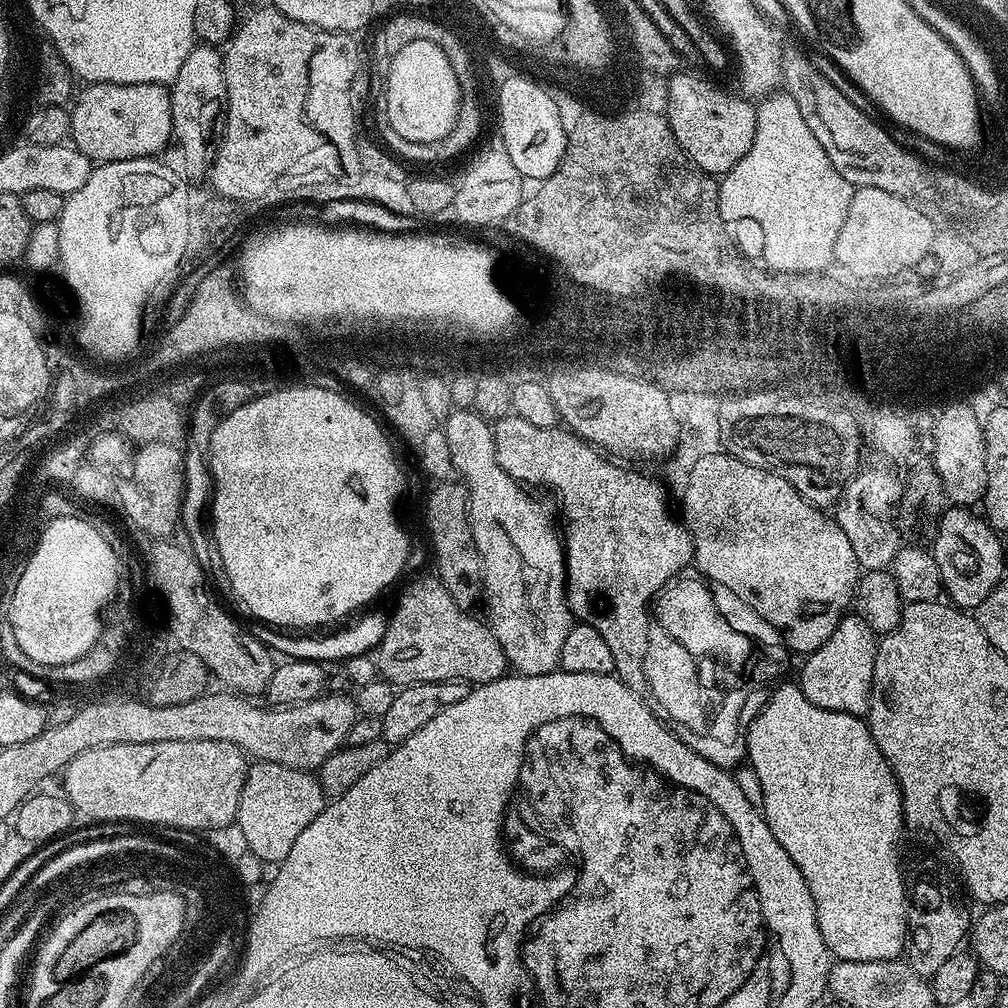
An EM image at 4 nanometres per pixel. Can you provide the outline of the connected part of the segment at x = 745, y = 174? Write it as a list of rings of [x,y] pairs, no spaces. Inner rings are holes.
[[[776,94],[758,104],[754,142],[744,157],[729,172],[723,173],[718,187],[720,216],[723,219],[730,216],[760,216],[760,224],[764,224],[764,236],[768,236],[764,251],[771,256],[788,252],[784,262],[789,269],[804,264],[806,256],[820,253],[828,247],[834,248],[854,191],[852,184],[838,174],[822,143],[814,138],[810,127],[806,126],[794,98],[787,94]]]

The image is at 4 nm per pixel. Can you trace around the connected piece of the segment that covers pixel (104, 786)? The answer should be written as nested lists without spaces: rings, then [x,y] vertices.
[[[199,740],[198,742],[150,742],[149,744],[115,744],[114,746],[102,746],[101,748],[87,748],[82,754],[78,754],[64,769],[63,795],[68,799],[73,809],[92,820],[157,820],[155,823],[161,828],[178,828],[187,832],[205,834],[211,828],[224,828],[235,825],[236,811],[238,810],[238,798],[242,798],[242,786],[250,767],[245,753],[238,746],[230,742],[218,742],[217,740]]]

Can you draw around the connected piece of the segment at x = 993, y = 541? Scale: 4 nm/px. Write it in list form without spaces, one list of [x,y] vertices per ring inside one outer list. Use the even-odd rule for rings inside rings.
[[[964,506],[949,507],[940,520],[936,541],[930,545],[931,554],[937,560],[940,582],[946,596],[948,592],[947,599],[955,607],[965,610],[975,610],[982,602],[986,602],[986,598],[995,590],[996,585],[1001,583],[1003,576],[1000,575],[1004,572],[1004,548],[1000,545],[1001,537],[983,515],[975,516],[972,512],[975,511]]]

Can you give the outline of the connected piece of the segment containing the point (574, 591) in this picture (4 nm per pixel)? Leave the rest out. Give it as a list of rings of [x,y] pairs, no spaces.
[[[509,414],[495,421],[492,433],[498,466],[515,480],[552,488],[564,511],[562,539],[566,553],[566,595],[573,617],[594,626],[594,630],[606,638],[610,654],[614,654],[614,660],[620,660],[616,676],[621,672],[624,672],[623,676],[636,676],[636,672],[640,672],[640,656],[644,656],[644,617],[650,614],[650,605],[667,580],[685,571],[685,525],[668,513],[668,504],[651,475],[605,458],[588,441],[563,426],[533,426],[526,418]]]

